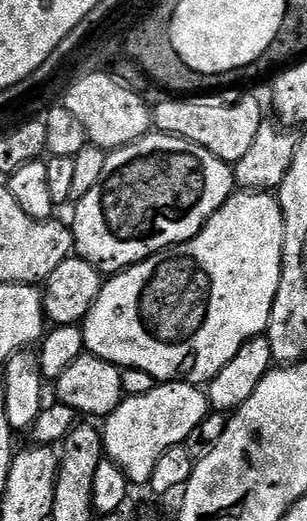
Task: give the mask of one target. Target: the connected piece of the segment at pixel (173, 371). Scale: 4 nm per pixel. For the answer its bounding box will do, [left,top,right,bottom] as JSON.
[82,192,284,384]

